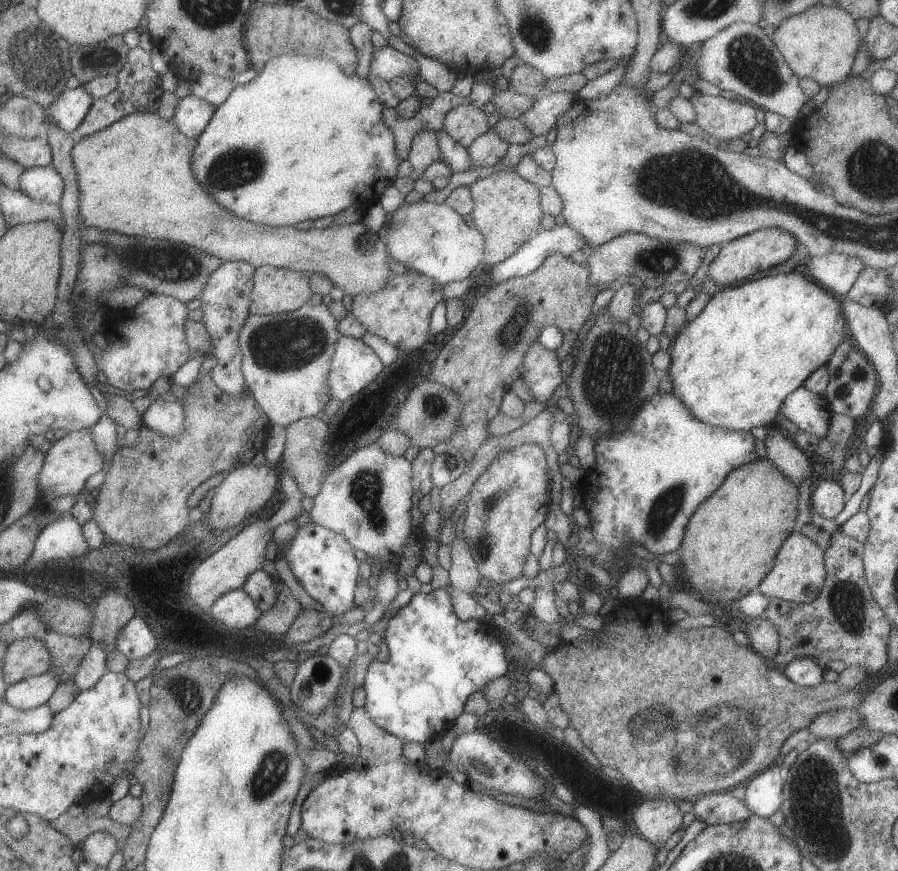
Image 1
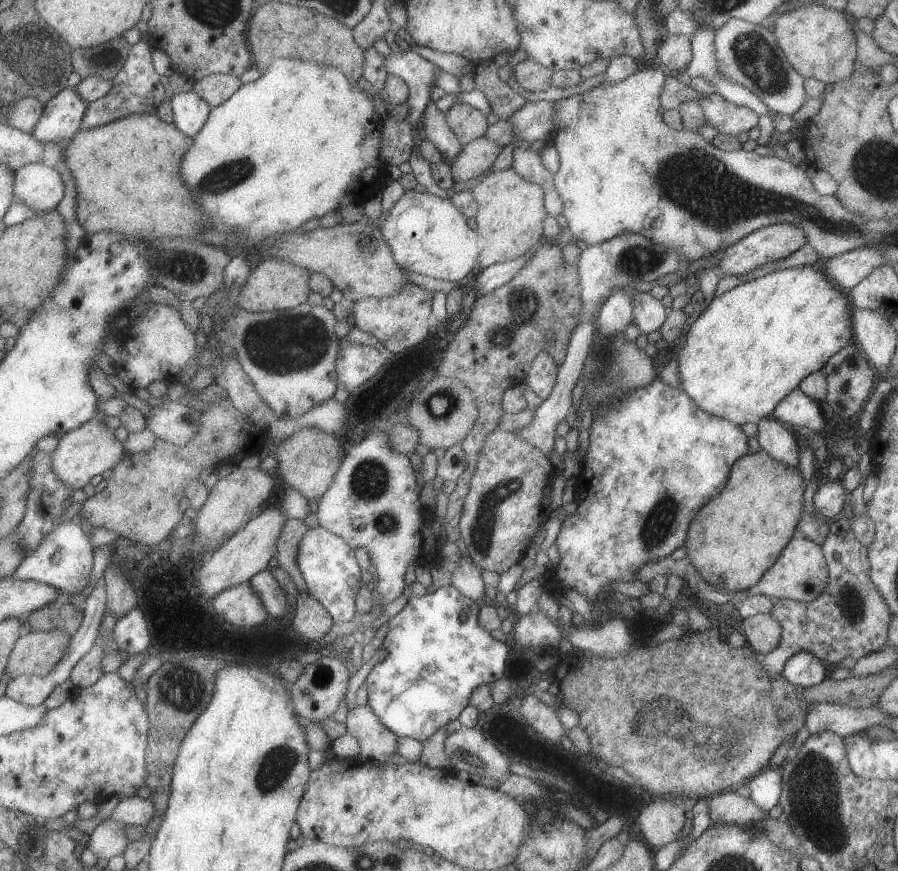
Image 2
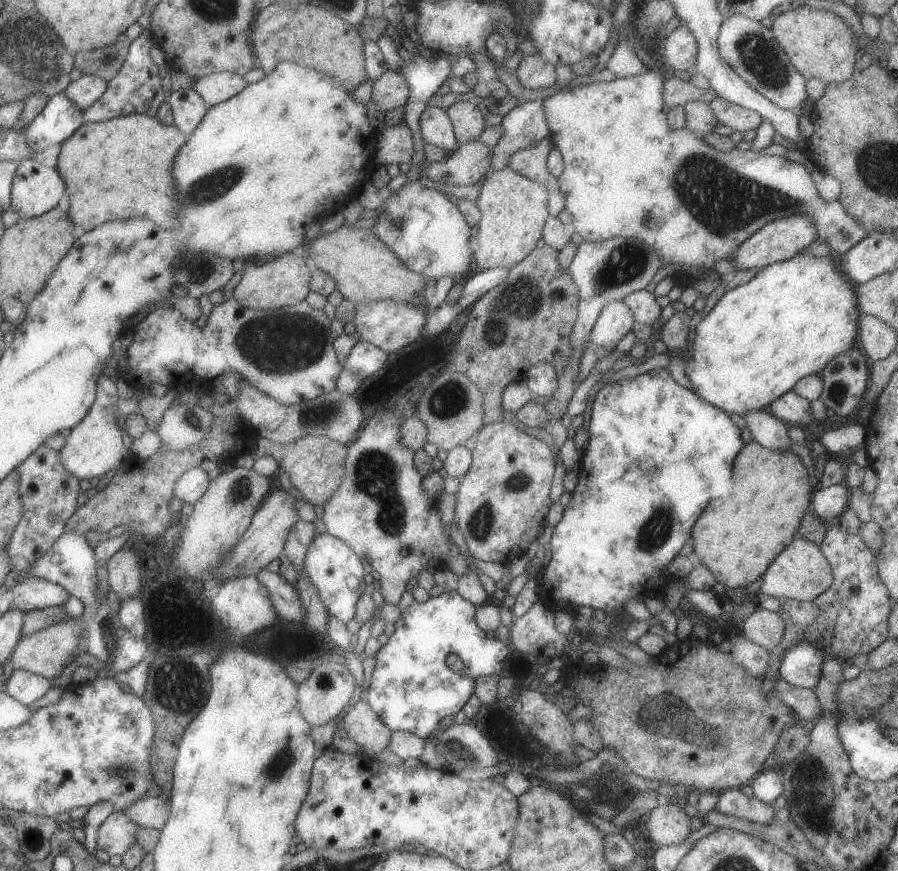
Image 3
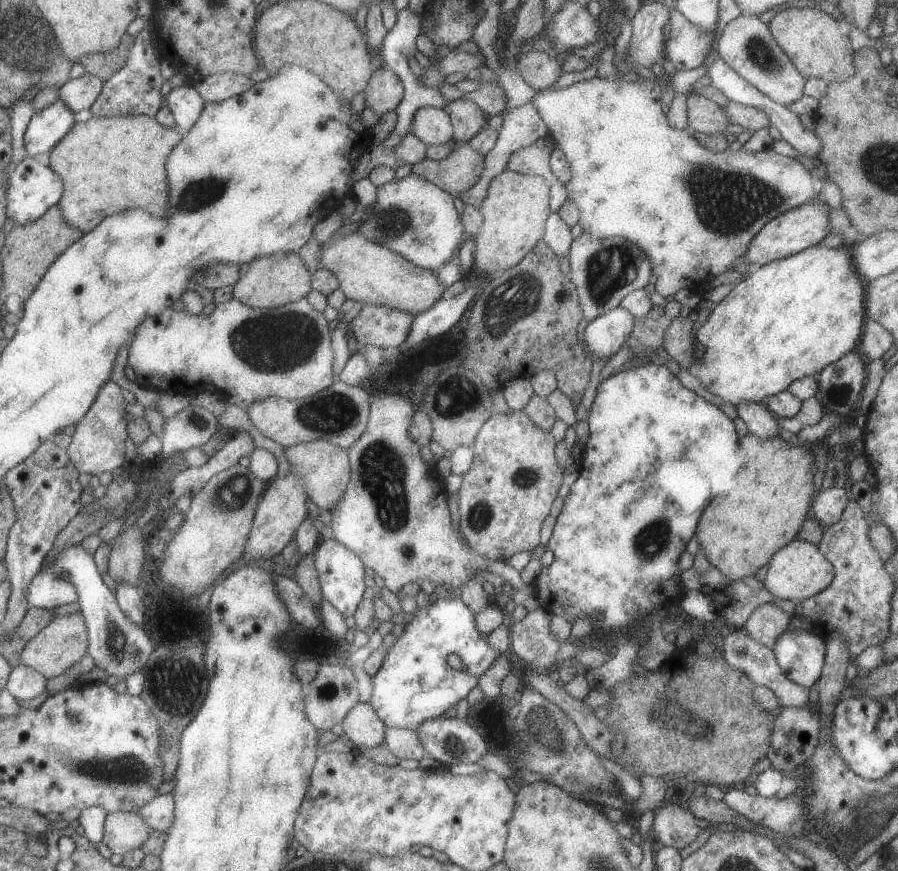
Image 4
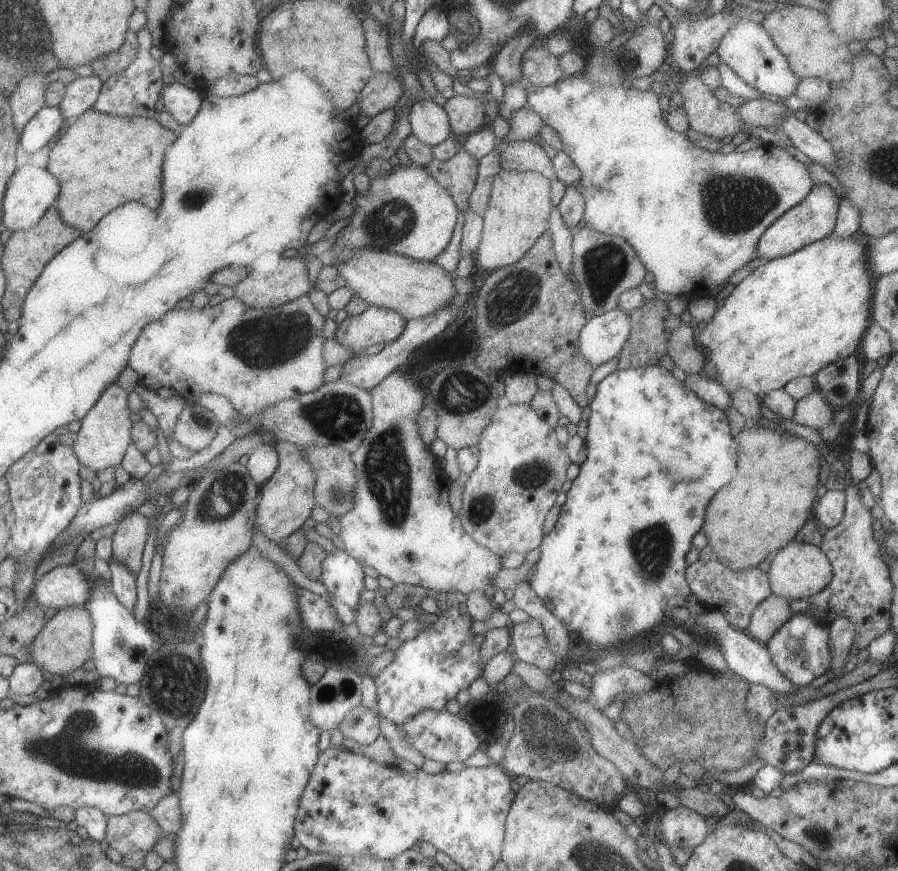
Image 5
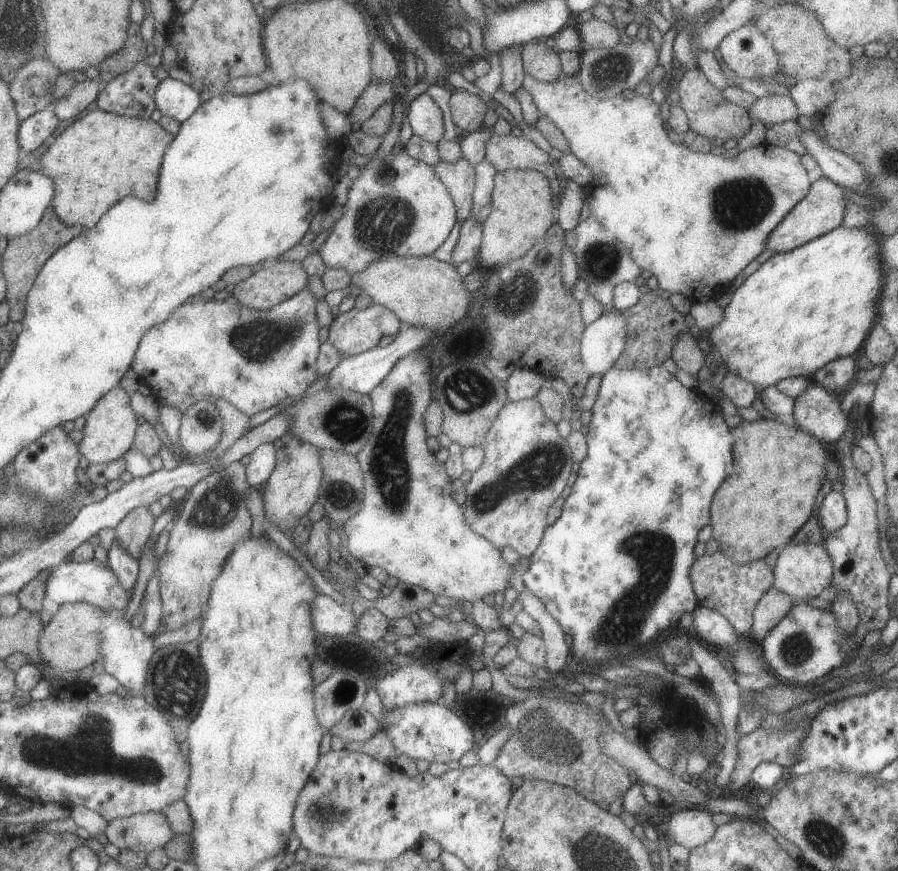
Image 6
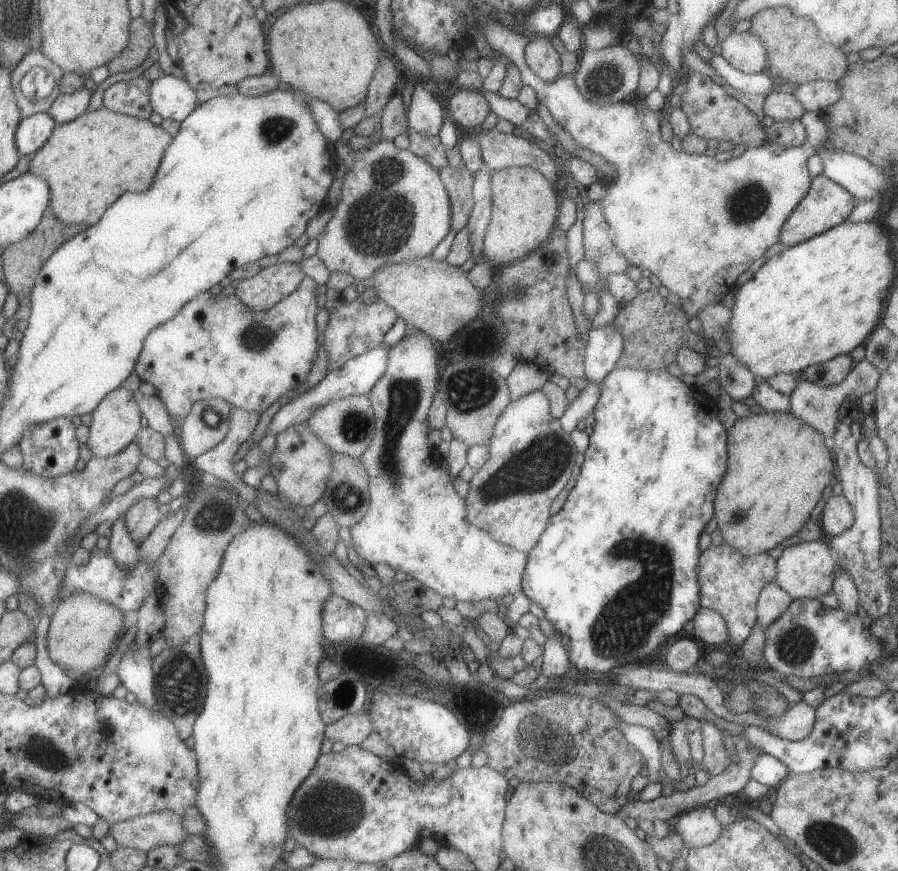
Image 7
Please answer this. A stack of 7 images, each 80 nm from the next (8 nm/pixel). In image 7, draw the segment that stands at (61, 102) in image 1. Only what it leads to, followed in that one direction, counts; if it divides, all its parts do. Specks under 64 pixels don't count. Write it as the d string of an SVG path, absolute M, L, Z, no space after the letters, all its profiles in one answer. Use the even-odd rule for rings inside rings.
M46 112L23 116L14 134L19 156L36 153L49 138L55 125L56 122Z

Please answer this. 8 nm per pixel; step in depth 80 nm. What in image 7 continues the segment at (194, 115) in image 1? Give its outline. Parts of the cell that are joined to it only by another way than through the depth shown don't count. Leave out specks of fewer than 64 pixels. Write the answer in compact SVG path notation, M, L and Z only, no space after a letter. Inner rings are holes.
M165 74L150 82L148 101L152 112L178 123L197 106L192 86L185 79Z

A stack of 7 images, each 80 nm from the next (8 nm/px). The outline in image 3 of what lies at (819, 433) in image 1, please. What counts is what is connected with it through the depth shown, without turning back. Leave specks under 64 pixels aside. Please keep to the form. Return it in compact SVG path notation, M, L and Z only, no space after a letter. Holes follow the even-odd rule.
M788 390L770 402L767 408L773 413L773 416L787 425L804 427L813 422L808 400L801 398L792 390Z

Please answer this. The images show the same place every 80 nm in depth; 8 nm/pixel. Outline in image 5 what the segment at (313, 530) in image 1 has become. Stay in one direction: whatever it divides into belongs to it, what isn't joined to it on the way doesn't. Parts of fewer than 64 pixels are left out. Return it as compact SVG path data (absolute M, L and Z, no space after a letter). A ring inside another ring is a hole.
M342 548L327 552L321 560L319 581L329 592L329 596L338 599L339 604L351 611L360 602L364 577L361 564Z

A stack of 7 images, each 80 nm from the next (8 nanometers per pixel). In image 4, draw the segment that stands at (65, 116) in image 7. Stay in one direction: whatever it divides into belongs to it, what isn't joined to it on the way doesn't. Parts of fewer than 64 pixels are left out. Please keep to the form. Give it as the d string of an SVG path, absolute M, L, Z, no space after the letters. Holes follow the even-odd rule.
M85 73L80 78L69 79L59 87L58 98L65 102L65 106L69 106L73 113L78 113L91 107L102 86L103 82L99 78Z

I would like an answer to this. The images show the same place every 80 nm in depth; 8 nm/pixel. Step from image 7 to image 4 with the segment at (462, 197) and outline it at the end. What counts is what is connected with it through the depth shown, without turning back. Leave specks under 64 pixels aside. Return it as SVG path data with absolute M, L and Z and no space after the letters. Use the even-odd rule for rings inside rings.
M454 143L450 154L441 161L429 158L413 165L411 172L435 184L451 197L459 197L481 178L484 155L469 144Z

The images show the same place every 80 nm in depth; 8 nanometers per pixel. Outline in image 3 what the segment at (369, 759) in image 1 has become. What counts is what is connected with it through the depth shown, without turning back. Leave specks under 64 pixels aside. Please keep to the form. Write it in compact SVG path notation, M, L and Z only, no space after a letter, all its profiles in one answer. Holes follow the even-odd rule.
M357 700L349 706L343 721L348 738L363 750L376 753L388 746L392 732L379 720L365 700Z

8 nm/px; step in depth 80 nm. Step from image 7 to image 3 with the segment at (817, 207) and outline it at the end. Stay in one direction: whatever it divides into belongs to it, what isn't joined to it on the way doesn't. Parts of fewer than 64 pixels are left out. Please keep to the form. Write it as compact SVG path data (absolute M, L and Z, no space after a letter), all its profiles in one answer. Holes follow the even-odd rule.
M797 213L768 222L746 238L740 247L732 254L731 260L737 270L746 268L759 268L781 262L798 255L805 246L817 240L816 226L806 214Z

